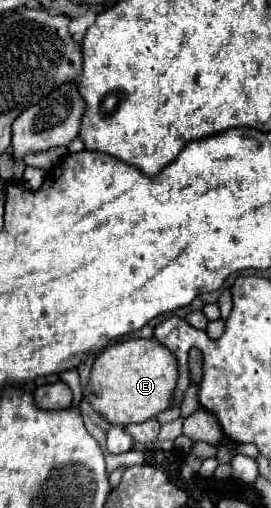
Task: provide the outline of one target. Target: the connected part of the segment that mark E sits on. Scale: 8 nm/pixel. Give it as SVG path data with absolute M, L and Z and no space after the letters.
M127 339L101 351L91 367L83 397L109 425L141 423L169 409L177 383L175 355L155 339Z

